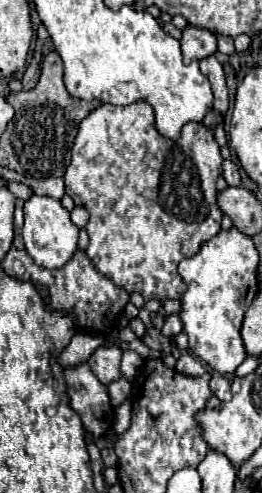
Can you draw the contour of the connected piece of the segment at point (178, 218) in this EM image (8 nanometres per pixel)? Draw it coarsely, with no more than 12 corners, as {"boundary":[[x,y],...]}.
{"boundary":[[146,102],[78,126],[66,194],[86,256],[180,300],[218,234],[220,146],[160,136]]}

